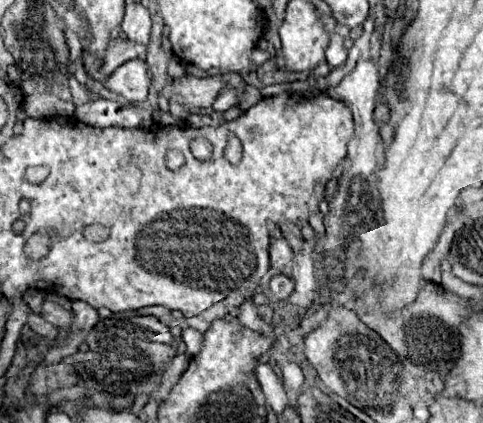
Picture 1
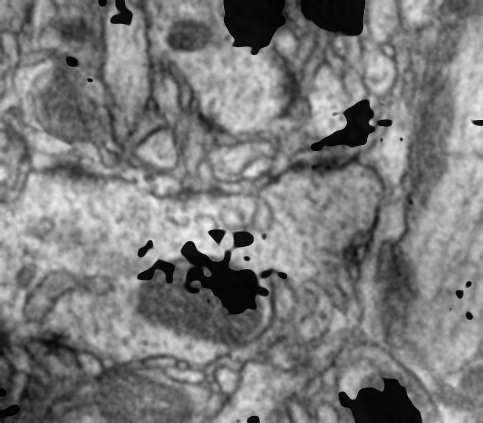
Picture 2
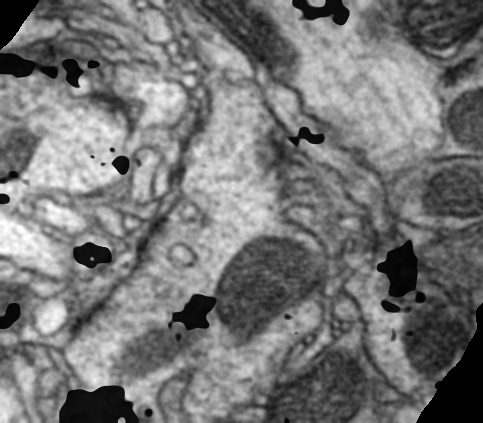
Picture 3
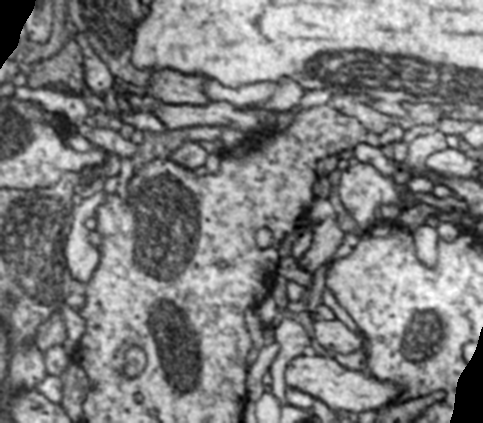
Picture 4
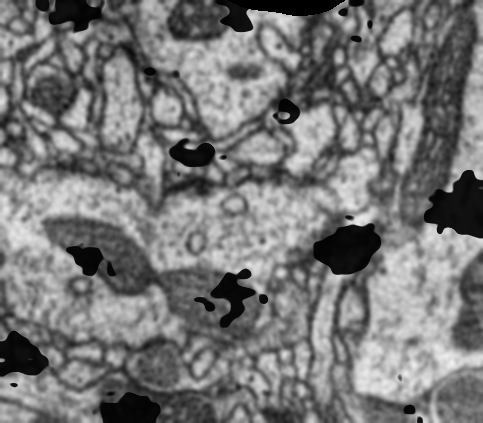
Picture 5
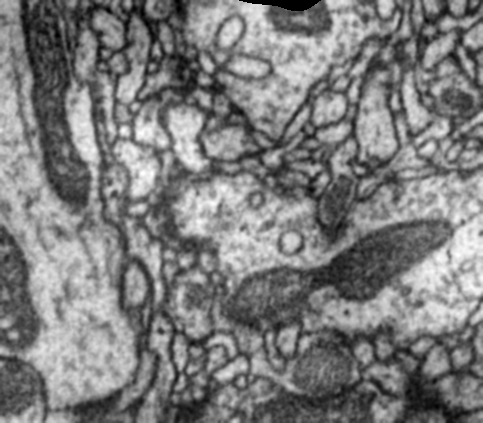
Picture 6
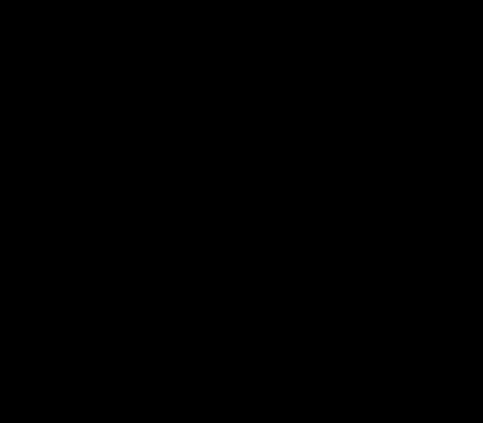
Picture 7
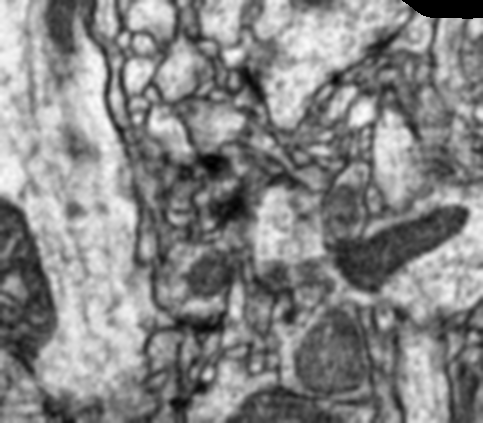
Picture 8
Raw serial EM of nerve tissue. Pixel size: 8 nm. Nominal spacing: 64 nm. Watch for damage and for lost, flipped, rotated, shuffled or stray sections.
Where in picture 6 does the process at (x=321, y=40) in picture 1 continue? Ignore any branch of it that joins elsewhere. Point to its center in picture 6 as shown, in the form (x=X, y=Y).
(x=184, y=123)

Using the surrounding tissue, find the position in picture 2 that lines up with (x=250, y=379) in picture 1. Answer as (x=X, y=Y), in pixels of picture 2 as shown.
(x=284, y=419)

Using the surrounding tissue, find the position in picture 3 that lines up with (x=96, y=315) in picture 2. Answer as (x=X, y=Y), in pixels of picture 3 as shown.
(x=218, y=383)

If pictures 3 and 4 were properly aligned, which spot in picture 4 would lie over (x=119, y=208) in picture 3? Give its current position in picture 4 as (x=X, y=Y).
(x=311, y=289)

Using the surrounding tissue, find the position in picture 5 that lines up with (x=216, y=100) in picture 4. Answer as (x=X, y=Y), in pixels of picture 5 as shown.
(x=349, y=295)

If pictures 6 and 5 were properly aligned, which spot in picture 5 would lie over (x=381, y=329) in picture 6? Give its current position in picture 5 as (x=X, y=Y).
(x=100, y=325)

